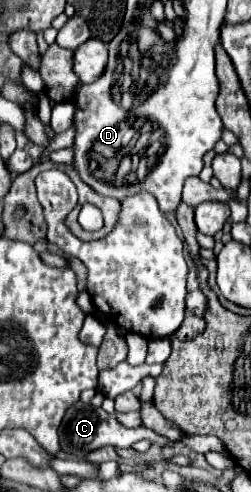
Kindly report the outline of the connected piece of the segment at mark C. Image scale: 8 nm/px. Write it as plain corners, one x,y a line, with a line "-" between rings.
77,402
73,404
63,422
61,422
61,430
59,430
59,440
61,440
61,448
77,458
83,458
87,452
95,450
95,448
101,448
101,446
115,446
115,448
125,448
125,446
131,446
135,444
137,440
143,440
143,438
149,438
153,444
157,444
159,448
167,448
173,444
173,440
145,428
145,426
139,426
135,430
129,430
125,428
117,418
115,414
107,414
103,408
93,408
91,404
85,404
85,402

